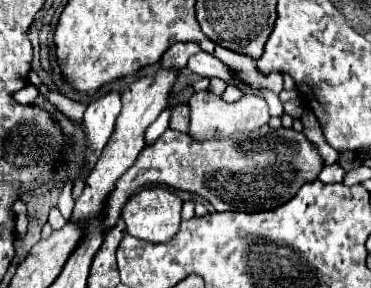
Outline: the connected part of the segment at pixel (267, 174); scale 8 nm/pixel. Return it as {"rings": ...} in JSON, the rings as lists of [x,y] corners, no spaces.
{"rings":[[[167,107],[155,119],[155,123],[149,125],[145,133],[147,147],[139,153],[135,165],[117,181],[115,191],[109,195],[109,201],[105,205],[107,229],[121,215],[125,201],[145,183],[163,183],[175,189],[195,193],[207,199],[215,211],[251,213],[251,211],[275,209],[285,201],[293,199],[297,189],[305,181],[315,181],[319,171],[323,169],[323,157],[319,155],[317,145],[311,143],[303,133],[297,133],[293,129],[285,129],[285,127],[271,129],[269,125],[263,125],[253,133],[239,133],[237,137],[233,135],[227,139],[195,143],[187,133],[181,133],[177,129],[167,129],[169,117],[171,117],[171,107]]]}

